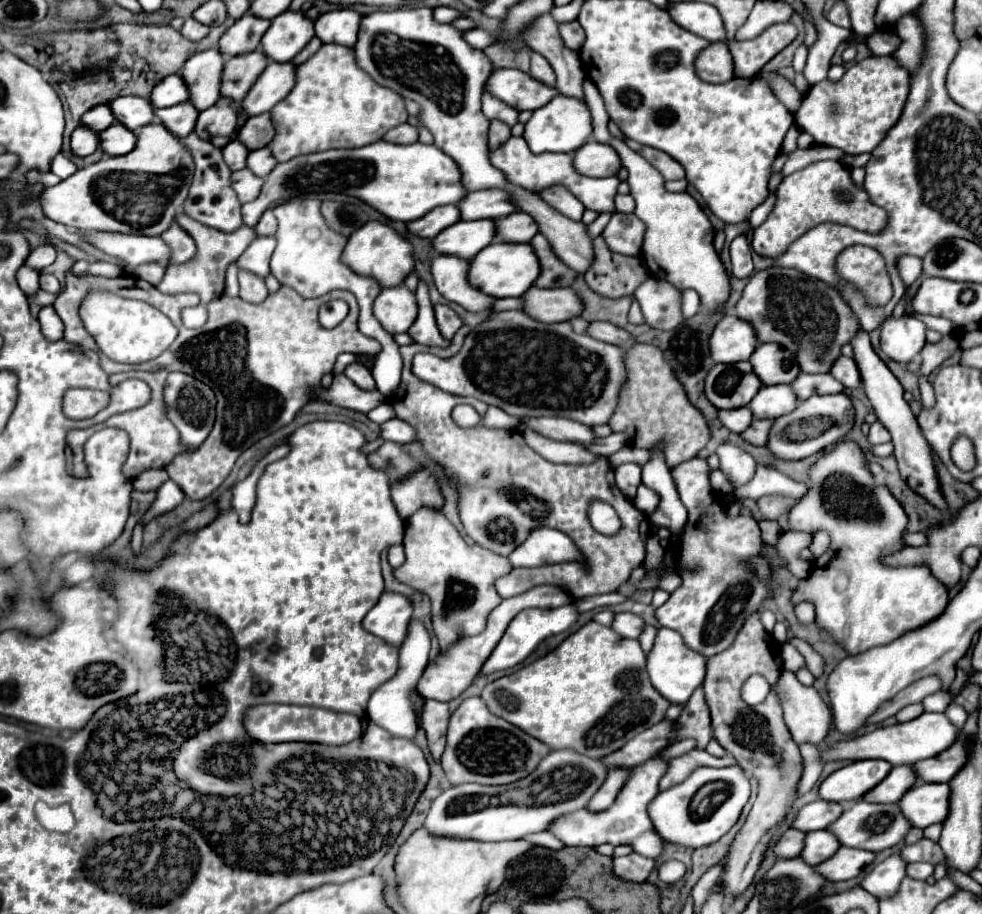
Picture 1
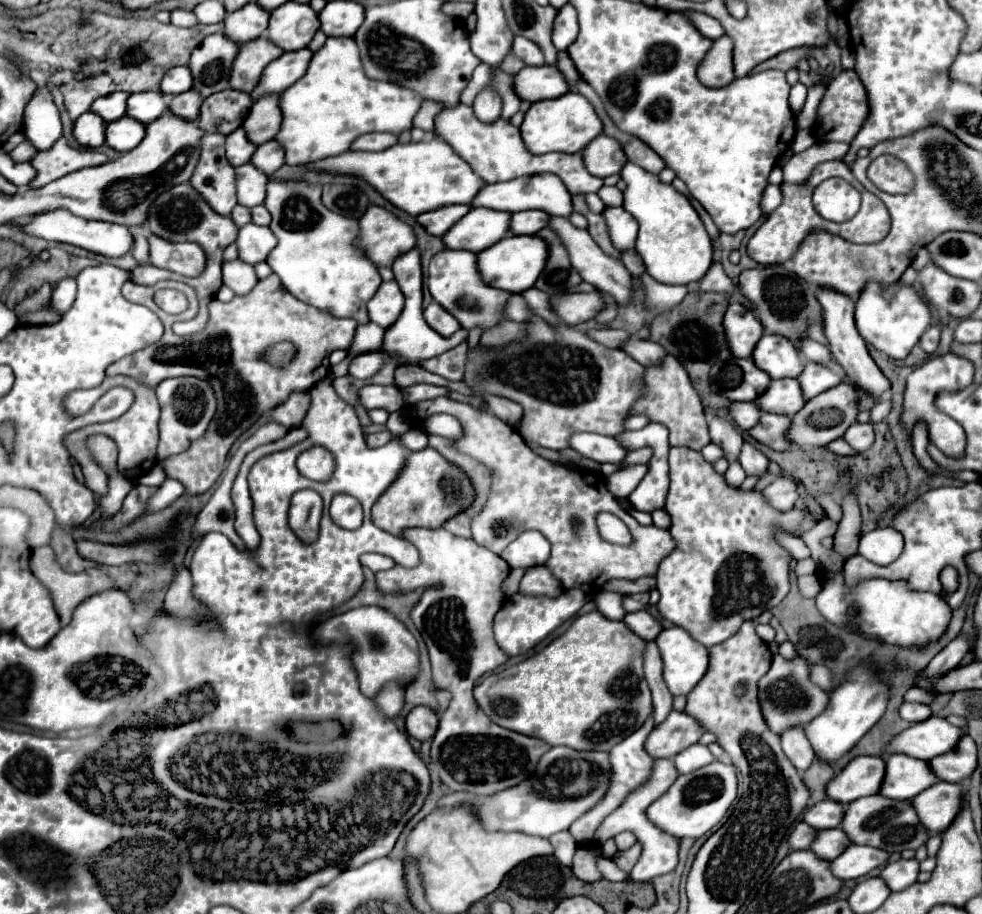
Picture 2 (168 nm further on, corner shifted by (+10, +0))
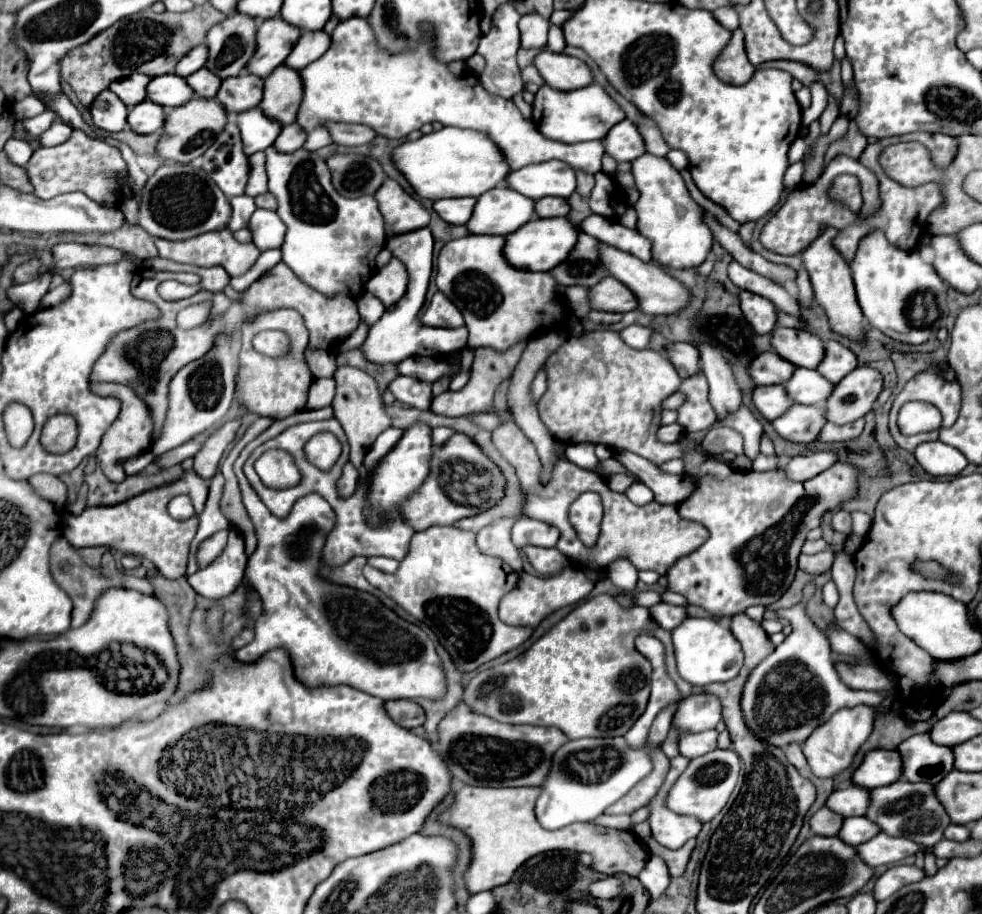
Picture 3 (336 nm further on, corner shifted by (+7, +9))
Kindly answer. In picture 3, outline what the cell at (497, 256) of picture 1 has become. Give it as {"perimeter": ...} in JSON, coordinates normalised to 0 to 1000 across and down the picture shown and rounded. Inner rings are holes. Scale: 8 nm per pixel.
{"perimeter":[[[571,237],[541,240],[526,253],[514,257],[512,281],[516,283],[518,290],[522,290],[524,294],[531,294],[531,296],[559,296],[565,290],[569,290],[569,286],[573,286],[573,281],[577,281],[577,277],[581,275],[581,268],[586,268],[586,259],[588,259],[586,248],[575,237],[573,240]]]}

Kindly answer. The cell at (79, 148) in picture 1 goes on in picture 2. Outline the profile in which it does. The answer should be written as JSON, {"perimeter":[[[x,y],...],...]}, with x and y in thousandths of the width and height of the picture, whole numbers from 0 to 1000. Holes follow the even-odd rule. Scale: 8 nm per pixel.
{"perimeter":[[[86,123],[75,138],[77,153],[88,162],[100,162],[108,153],[108,133],[98,123]]]}

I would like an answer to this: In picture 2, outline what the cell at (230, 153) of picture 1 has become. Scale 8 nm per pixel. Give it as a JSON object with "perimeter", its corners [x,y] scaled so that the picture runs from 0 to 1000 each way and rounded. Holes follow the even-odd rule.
{"perimeter":[[[248,140],[238,142],[230,151],[230,173],[234,175],[236,182],[246,182],[246,179],[255,177],[257,168],[261,166],[261,162],[263,162],[261,158],[253,155],[253,149],[251,149]]]}

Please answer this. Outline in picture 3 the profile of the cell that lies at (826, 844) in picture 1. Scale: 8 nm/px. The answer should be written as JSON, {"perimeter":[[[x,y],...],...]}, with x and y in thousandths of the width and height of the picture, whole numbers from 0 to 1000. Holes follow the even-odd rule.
{"perimeter":[[[863,894],[858,898],[858,905],[854,907],[854,918],[863,925],[875,925],[879,920],[885,920],[887,916],[891,916],[895,911],[895,905],[887,898],[883,898],[881,894]]]}

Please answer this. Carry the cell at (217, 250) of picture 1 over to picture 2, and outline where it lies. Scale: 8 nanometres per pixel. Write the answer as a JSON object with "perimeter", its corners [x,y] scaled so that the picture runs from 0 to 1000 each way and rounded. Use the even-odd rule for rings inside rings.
{"perimeter":[[[187,199],[183,204],[177,204],[175,208],[169,208],[163,217],[159,217],[159,221],[155,221],[155,230],[151,230],[151,252],[167,263],[173,265],[200,265],[208,271],[208,276],[212,278],[212,291],[210,295],[202,302],[202,304],[181,304],[193,313],[200,315],[202,319],[202,328],[204,328],[204,341],[200,348],[191,350],[191,352],[181,352],[181,363],[185,368],[193,368],[200,365],[204,361],[208,361],[208,357],[212,354],[212,333],[214,328],[220,326],[224,313],[226,313],[226,276],[232,267],[236,267],[242,258],[242,247],[236,243],[236,239],[232,236],[224,236],[220,234],[212,221],[208,221],[208,217],[204,217],[204,212],[200,212],[200,208],[196,208],[193,199]]]}

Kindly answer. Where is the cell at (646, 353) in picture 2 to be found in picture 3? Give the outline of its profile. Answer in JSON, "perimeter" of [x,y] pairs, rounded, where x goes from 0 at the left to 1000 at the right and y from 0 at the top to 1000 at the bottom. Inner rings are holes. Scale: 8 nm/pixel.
{"perimeter":[[[681,375],[679,393],[687,399],[691,412],[704,412],[712,406],[712,384],[704,375]]]}

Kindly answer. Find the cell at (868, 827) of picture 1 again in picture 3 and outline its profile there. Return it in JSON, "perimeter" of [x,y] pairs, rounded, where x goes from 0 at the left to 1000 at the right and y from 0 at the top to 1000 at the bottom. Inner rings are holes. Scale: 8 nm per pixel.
{"perimeter":[[[913,852],[907,859],[887,863],[881,894],[891,903],[895,903],[899,911],[907,916],[924,916],[936,922],[940,929],[948,929],[954,920],[958,920],[962,905],[968,903],[966,892],[950,870],[950,859],[926,857],[922,852]]]}

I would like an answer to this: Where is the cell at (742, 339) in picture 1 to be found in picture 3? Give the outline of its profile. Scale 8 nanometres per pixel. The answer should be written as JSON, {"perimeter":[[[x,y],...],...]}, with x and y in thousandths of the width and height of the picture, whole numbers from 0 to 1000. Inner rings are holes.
{"perimeter":[[[755,318],[753,327],[755,327],[757,347],[765,356],[765,360],[771,367],[785,364],[789,358],[789,349],[791,349],[789,334],[785,329],[781,329],[779,325],[773,325],[773,323],[763,321],[763,318]]]}

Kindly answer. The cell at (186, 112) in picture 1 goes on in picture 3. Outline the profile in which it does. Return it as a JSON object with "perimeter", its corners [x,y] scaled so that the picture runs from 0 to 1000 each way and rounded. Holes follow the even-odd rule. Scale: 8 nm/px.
{"perimeter":[[[203,75],[201,80],[197,80],[195,84],[190,84],[190,93],[195,93],[199,106],[207,106],[207,108],[217,108],[225,89],[223,84],[219,84],[213,75]]]}

